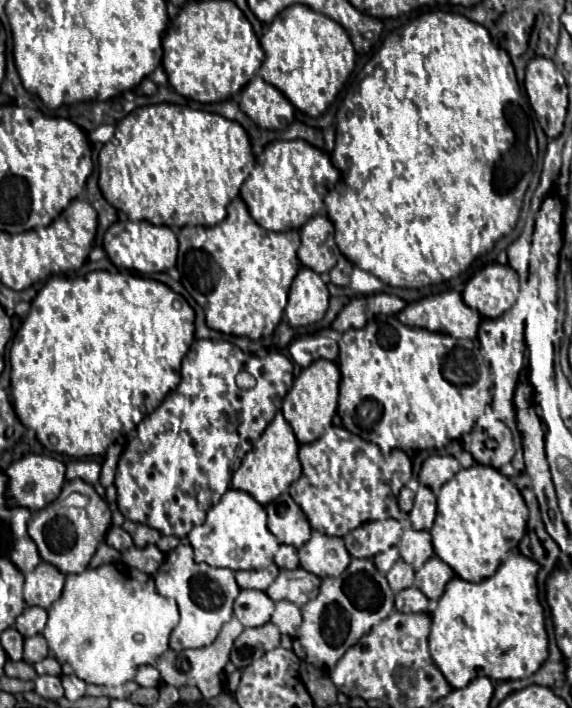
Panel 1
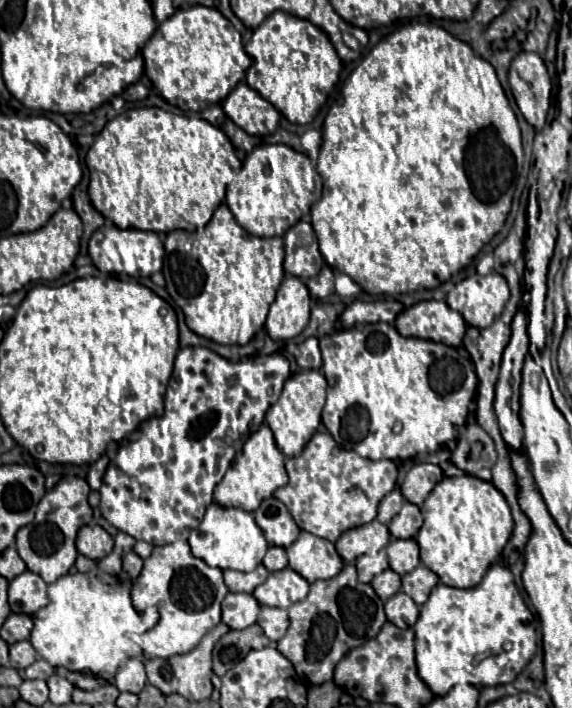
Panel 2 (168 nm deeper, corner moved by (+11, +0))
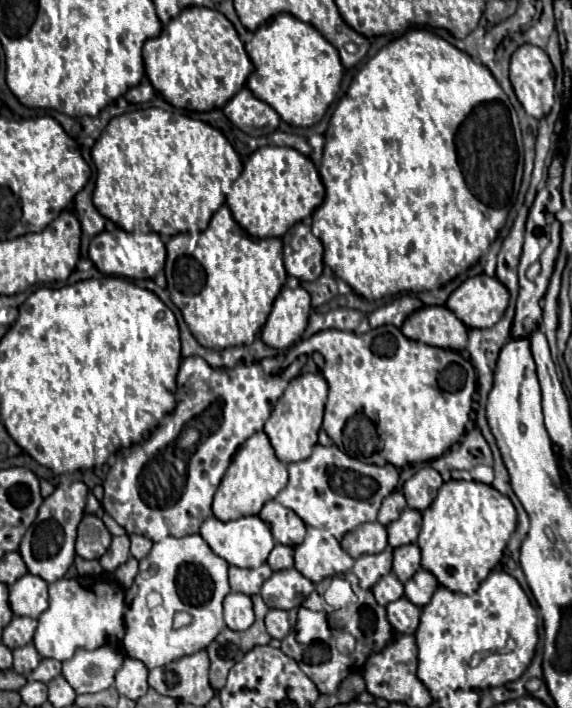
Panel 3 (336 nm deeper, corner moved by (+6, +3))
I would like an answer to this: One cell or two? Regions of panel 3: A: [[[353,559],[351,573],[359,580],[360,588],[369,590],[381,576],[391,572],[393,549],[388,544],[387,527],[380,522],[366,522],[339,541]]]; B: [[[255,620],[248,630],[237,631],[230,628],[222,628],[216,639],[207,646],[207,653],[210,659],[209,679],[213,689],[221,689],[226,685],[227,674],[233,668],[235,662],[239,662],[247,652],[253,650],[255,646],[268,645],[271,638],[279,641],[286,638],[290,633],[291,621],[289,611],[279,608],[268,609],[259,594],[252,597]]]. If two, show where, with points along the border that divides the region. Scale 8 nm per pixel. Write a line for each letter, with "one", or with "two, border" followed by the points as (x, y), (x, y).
A: two, border (388, 547), (377, 553), (363, 553), (355, 559)
B: two, border (269, 609), (265, 613), (264, 625), (266, 632), (271, 637)

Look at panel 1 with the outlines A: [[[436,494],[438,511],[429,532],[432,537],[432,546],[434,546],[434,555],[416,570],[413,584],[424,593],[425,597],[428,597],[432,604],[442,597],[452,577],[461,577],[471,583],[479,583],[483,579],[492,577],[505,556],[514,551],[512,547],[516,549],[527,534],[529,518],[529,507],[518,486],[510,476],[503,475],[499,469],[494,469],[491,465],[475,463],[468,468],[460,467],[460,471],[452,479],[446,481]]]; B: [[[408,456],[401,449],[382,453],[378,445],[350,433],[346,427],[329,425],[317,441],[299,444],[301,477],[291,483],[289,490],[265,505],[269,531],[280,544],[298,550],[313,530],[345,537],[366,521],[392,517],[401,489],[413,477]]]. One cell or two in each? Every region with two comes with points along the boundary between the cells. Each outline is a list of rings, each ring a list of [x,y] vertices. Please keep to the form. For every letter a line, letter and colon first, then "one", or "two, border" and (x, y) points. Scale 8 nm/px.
A: two, border (432, 557), (438, 556), (441, 558), (452, 569), (454, 576)
B: two, border (289, 490), (291, 498), (309, 522), (312, 530)

